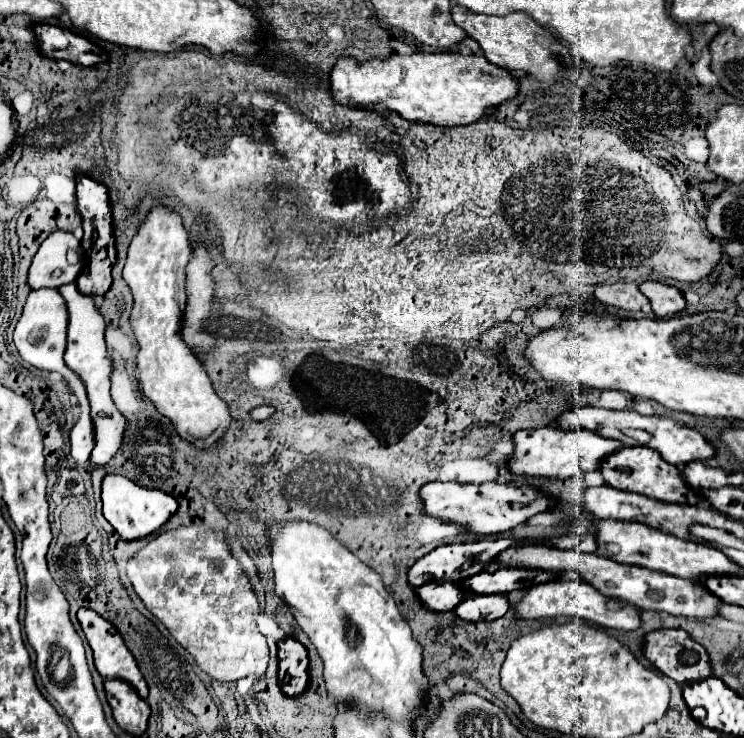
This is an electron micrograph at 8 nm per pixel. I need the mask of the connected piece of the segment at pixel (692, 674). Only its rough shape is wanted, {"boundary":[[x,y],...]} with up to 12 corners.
{"boundary":[[685,630],[645,636],[645,656],[679,684],[713,674]]}

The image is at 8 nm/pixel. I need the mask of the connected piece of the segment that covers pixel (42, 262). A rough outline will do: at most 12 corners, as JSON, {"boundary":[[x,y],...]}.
{"boundary":[[55,230],[29,268],[29,286],[75,282],[83,264],[69,262],[81,244]]}

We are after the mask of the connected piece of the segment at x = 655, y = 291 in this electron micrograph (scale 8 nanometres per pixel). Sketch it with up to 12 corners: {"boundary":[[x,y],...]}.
{"boundary":[[643,282],[657,318],[679,316],[687,306],[681,290]]}

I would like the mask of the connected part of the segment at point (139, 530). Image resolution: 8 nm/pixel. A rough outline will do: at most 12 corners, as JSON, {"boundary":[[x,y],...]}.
{"boundary":[[103,478],[103,514],[123,540],[161,528],[177,500]]}

